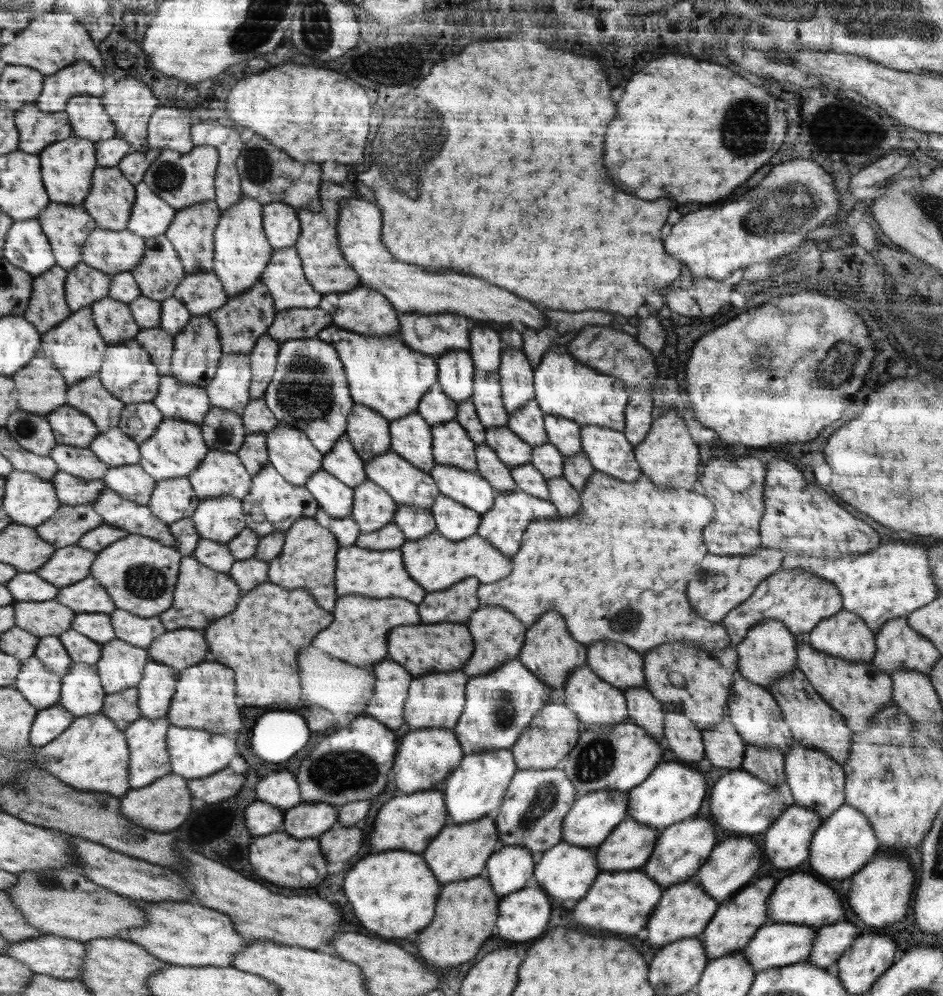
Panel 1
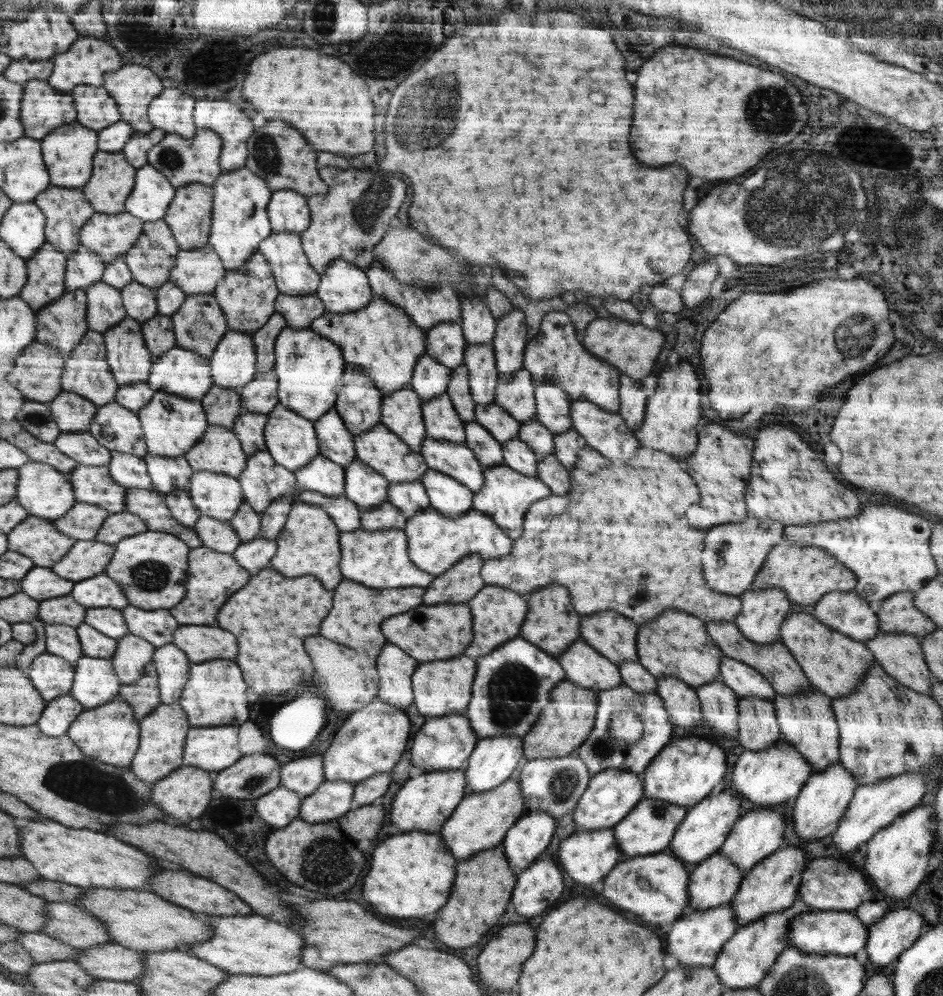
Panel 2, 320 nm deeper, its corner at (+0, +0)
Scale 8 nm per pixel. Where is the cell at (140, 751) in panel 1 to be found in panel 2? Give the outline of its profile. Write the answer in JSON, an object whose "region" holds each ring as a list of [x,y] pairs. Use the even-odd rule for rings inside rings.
{"region":[[[177,703],[158,706],[142,720],[139,720],[140,742],[139,750],[131,762],[131,769],[142,782],[158,782],[184,764],[184,750],[187,734],[192,727],[188,714]]]}

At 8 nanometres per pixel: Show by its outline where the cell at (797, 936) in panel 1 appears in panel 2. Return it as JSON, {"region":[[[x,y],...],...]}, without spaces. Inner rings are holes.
{"region":[[[811,911],[805,912],[800,916],[795,916],[789,926],[789,945],[803,950],[806,954],[834,954],[842,956],[856,955],[865,948],[868,938],[868,926],[863,923],[856,914],[855,911]]]}

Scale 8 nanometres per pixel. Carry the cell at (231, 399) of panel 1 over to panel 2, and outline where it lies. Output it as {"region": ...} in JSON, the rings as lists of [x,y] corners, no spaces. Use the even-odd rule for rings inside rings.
{"region":[[[229,328],[227,336],[209,356],[214,384],[239,391],[254,380],[258,356],[254,349],[250,334]]]}

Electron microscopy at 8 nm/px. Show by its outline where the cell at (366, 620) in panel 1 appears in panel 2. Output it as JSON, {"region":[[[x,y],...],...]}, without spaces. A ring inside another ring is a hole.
{"region":[[[344,580],[344,586],[336,586],[336,610],[328,614],[328,622],[324,622],[324,630],[320,630],[320,636],[332,638],[334,642],[340,642],[344,646],[360,648],[364,644],[374,644],[384,646],[386,638],[380,634],[380,622],[394,616],[394,614],[404,614],[410,608],[418,606],[422,602],[422,594],[428,588],[392,588],[392,590],[382,590],[382,588],[366,588],[358,582]]]}

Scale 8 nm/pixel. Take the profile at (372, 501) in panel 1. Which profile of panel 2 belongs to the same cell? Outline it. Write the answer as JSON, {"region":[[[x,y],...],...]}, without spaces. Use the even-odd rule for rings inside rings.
{"region":[[[358,457],[345,468],[343,495],[359,506],[360,512],[382,505],[388,498],[388,478]]]}

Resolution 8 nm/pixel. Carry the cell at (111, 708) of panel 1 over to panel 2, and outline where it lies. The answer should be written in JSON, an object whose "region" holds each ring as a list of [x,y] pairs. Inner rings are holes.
{"region":[[[148,663],[145,666],[145,674],[139,680],[132,684],[122,685],[122,690],[120,690],[120,697],[132,707],[137,720],[142,720],[147,714],[161,706],[158,675],[154,668],[154,663]]]}

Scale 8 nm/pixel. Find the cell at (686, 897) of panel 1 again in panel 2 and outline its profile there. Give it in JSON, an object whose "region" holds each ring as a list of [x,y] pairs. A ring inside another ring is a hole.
{"region":[[[720,852],[691,867],[688,911],[703,911],[730,903],[743,875],[731,858]]]}

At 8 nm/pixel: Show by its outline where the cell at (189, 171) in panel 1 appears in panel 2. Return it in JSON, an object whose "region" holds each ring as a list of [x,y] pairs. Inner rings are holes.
{"region":[[[196,129],[194,136],[191,137],[165,133],[164,138],[147,152],[147,161],[160,170],[176,190],[192,183],[214,185],[222,173],[220,164],[222,150],[223,139],[216,131],[210,129]]]}

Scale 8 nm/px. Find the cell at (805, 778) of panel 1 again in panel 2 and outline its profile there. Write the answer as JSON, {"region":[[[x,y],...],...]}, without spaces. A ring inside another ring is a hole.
{"region":[[[814,687],[804,694],[780,696],[776,694],[773,706],[781,732],[781,741],[796,748],[811,764],[813,773],[839,762],[839,728],[831,708],[832,700]]]}

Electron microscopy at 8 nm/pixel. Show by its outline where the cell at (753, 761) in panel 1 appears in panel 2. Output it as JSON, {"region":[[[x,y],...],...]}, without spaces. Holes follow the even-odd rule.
{"region":[[[762,698],[738,699],[739,734],[744,749],[761,751],[781,742],[781,732],[773,702]]]}

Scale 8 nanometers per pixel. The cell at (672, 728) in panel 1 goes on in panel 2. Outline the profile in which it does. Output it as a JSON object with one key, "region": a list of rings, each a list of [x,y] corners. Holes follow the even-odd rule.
{"region":[[[657,678],[657,696],[662,698],[672,724],[680,726],[689,734],[693,728],[704,723],[700,702],[695,689],[676,678]]]}

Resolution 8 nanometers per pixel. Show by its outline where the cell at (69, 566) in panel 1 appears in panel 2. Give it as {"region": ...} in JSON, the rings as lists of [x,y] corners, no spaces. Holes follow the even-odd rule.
{"region":[[[78,540],[76,550],[72,550],[72,554],[68,554],[68,558],[60,562],[60,566],[52,566],[52,570],[62,578],[80,582],[84,578],[102,574],[112,556],[114,556],[114,546],[106,542]]]}

